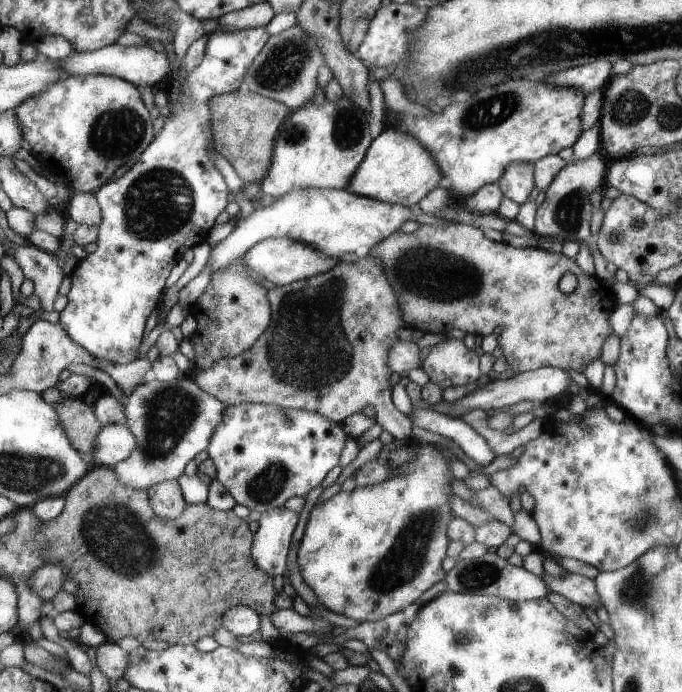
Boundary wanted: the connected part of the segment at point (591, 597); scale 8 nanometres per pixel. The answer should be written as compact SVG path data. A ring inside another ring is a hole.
M542 572L540 580L546 584L549 592L562 595L583 608L596 609L598 606L602 606L594 579L590 580L586 576L570 572L564 572L562 576L550 576L550 574Z

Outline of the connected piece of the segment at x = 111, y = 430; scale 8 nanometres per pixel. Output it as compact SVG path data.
M128 424L103 425L98 432L92 460L86 460L92 467L114 467L131 456L137 448L137 438L130 432Z

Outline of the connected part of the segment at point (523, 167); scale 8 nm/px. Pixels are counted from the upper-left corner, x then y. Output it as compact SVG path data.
M514 162L497 181L503 197L509 198L519 206L527 202L530 194L536 192L534 180L534 163Z

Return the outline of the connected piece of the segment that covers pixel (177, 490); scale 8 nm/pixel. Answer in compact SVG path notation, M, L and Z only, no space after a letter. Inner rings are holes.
M177 479L154 484L154 487L148 488L147 492L153 512L161 518L177 518L188 506Z

